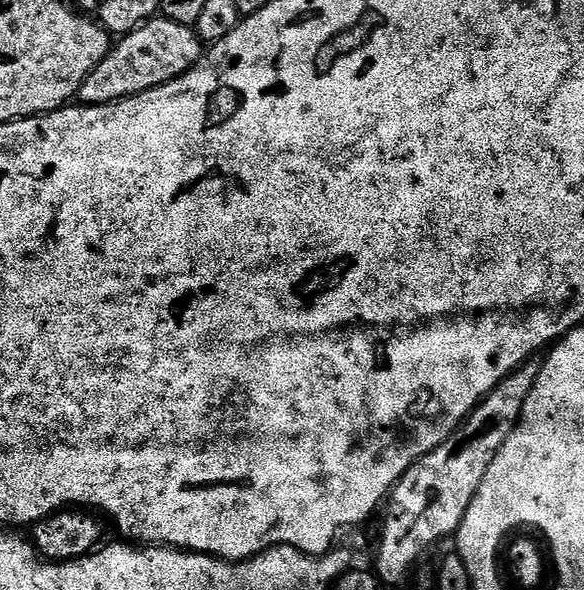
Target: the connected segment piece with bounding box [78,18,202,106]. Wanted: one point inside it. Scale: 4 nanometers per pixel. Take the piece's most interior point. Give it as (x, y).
(159, 51)

